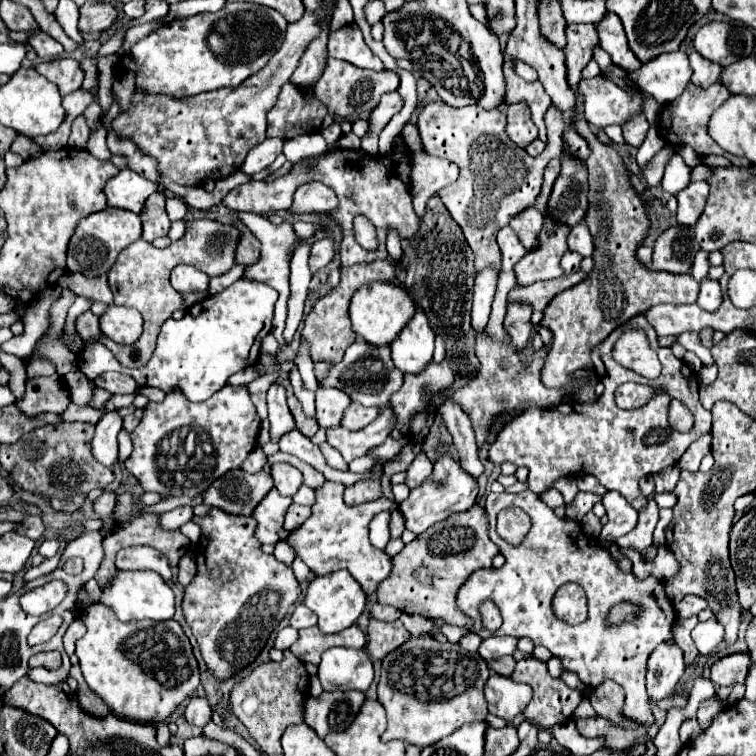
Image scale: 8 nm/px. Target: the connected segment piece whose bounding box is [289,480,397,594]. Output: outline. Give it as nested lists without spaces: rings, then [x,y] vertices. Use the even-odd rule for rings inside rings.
[[[325,480],[321,488],[315,488],[315,504],[311,506],[311,516],[305,520],[299,530],[289,534],[289,542],[295,548],[297,556],[309,566],[309,570],[317,576],[335,572],[335,570],[349,570],[349,574],[359,582],[365,594],[375,592],[377,584],[385,580],[391,572],[391,558],[383,554],[383,550],[371,546],[369,542],[369,522],[375,514],[383,510],[395,510],[397,502],[389,498],[377,498],[375,502],[365,502],[359,506],[347,506],[343,499],[345,486],[339,482]]]

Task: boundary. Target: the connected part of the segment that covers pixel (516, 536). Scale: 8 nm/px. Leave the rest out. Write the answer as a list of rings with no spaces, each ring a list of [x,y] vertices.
[[[507,508],[497,516],[497,534],[511,544],[523,542],[529,528],[531,528],[531,520],[519,508]]]

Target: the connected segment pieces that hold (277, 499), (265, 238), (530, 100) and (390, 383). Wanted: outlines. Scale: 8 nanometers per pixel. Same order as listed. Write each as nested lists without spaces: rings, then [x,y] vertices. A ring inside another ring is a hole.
[[[271,488],[271,492],[255,508],[253,512],[253,518],[257,518],[255,537],[262,545],[279,542],[279,530],[283,530],[285,514],[291,502],[293,502],[291,498],[285,498],[275,488]]]
[[[239,212],[239,218],[241,222],[257,236],[257,240],[261,242],[261,260],[249,268],[245,268],[243,276],[245,280],[255,280],[255,282],[263,282],[263,284],[269,284],[273,286],[277,292],[279,292],[279,300],[275,304],[275,320],[273,320],[273,330],[271,334],[281,342],[281,346],[285,344],[283,342],[283,328],[285,328],[285,316],[287,316],[287,298],[289,298],[289,258],[287,258],[287,248],[291,246],[293,242],[293,226],[289,222],[283,222],[279,226],[271,224],[265,216],[259,216],[259,214],[249,214],[249,212]]]
[[[507,60],[503,64],[505,72],[505,104],[511,102],[527,102],[533,114],[533,122],[539,128],[539,140],[547,140],[545,124],[543,124],[543,114],[551,104],[551,98],[547,98],[547,92],[543,90],[541,82],[525,82],[515,74],[515,60]]]
[[[357,338],[345,352],[343,360],[337,368],[331,368],[329,376],[321,386],[331,386],[343,390],[353,402],[359,402],[363,406],[377,406],[385,408],[389,406],[389,398],[393,392],[397,392],[403,384],[403,374],[395,370],[395,364],[391,360],[389,346],[371,346]]]

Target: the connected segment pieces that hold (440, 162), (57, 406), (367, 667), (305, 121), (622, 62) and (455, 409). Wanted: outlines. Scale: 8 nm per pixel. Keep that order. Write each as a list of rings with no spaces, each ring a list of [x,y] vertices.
[[[411,152],[413,172],[411,172],[411,194],[415,214],[423,218],[427,208],[427,200],[447,184],[455,182],[459,176],[459,168],[453,162],[431,156],[427,152]]]
[[[59,374],[47,376],[47,378],[33,378],[27,380],[27,390],[25,390],[25,398],[15,402],[19,406],[19,410],[27,416],[37,416],[41,412],[53,412],[53,414],[61,414],[67,404],[71,402],[59,384]]]
[[[329,648],[321,656],[317,676],[323,690],[365,692],[373,682],[373,664],[365,650]]]
[[[287,82],[281,88],[275,108],[267,114],[267,138],[295,138],[299,134],[309,134],[319,130],[327,108],[317,102],[317,98],[307,100],[297,86]]]
[[[611,12],[603,16],[603,22],[595,24],[595,30],[599,30],[599,44],[605,52],[609,52],[615,66],[631,72],[641,66],[639,58],[631,54],[631,48],[627,46],[627,36],[623,34],[623,26],[619,18]]]
[[[445,390],[443,394],[439,394],[443,404],[439,406],[439,414],[443,416],[443,422],[449,430],[449,434],[453,436],[453,444],[459,452],[459,460],[461,466],[475,478],[481,476],[483,472],[483,464],[479,462],[479,454],[477,454],[477,444],[475,444],[475,434],[473,434],[473,426],[469,416],[463,412],[463,408],[453,402],[449,398],[449,390]]]

